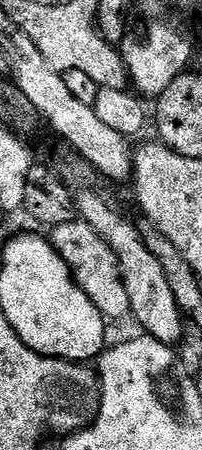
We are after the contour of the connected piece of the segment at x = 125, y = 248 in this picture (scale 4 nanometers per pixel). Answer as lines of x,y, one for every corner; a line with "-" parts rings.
83,186
73,194
73,206
78,217
89,223
113,248
129,294
131,314
141,324
144,329
142,331
162,343
176,345
175,342
179,341
183,334
182,307
176,302
175,293
166,279
161,262
140,238
138,225
132,222
131,226
130,220
119,211
118,204
105,191
98,190
95,186

